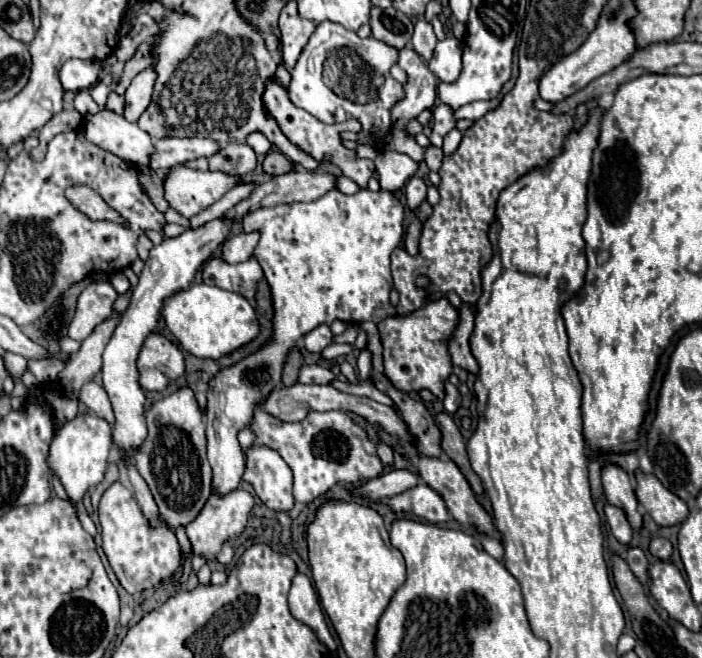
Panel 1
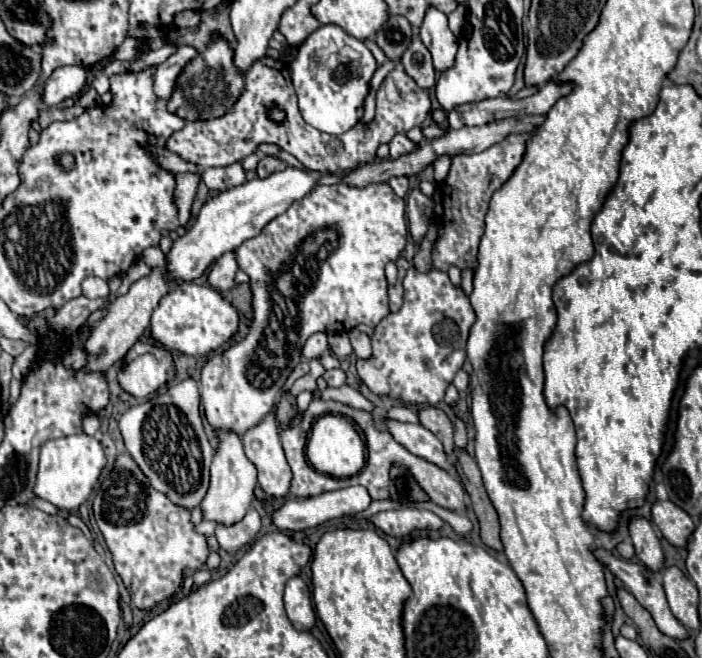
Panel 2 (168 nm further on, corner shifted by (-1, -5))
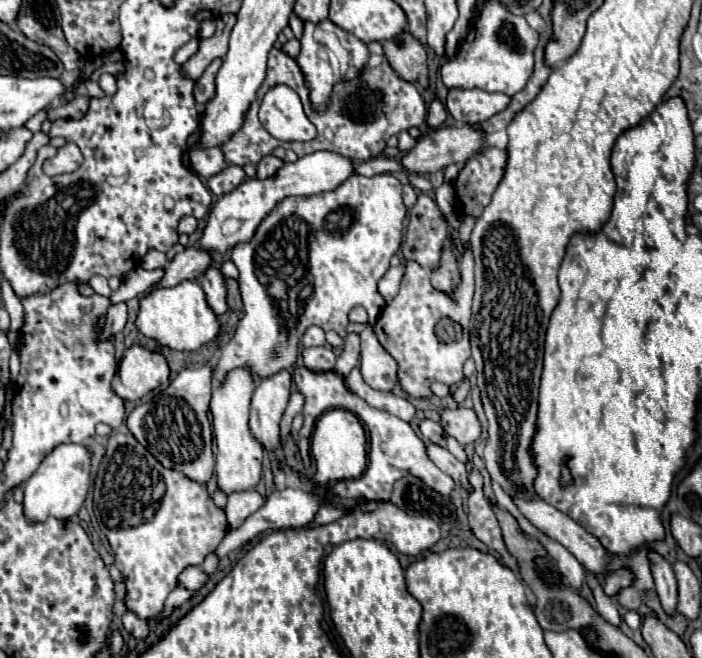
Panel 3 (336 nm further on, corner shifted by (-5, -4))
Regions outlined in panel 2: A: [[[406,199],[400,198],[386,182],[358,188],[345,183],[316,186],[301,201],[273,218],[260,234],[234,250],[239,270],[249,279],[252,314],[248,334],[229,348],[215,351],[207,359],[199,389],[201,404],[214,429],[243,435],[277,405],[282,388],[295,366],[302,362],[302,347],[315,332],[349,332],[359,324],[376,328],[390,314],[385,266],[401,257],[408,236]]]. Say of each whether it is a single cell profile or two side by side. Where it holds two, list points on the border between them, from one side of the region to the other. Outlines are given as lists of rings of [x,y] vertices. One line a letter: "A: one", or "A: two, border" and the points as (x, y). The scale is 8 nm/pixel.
A: one

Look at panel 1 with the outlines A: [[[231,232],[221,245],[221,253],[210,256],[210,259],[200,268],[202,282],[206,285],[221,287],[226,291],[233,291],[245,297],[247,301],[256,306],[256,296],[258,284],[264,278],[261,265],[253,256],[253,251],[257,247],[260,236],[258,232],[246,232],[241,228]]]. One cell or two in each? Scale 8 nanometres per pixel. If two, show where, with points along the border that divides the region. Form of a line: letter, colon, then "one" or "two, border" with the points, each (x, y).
A: two, border (220, 253), (230, 263), (236, 263), (252, 256)

